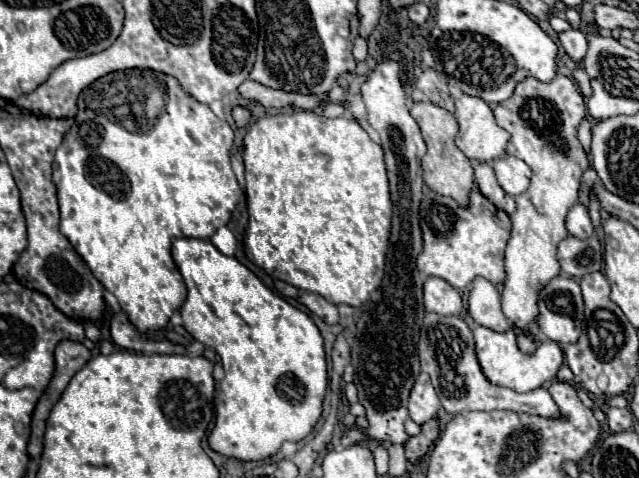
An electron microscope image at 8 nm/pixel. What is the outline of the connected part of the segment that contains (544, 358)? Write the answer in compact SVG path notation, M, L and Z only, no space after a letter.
M475 327L473 337L475 337L475 355L477 355L477 361L483 369L483 375L493 385L509 387L517 393L527 393L527 391L533 391L537 387L547 385L549 381L555 379L557 369L563 363L563 351L553 341L537 343L537 349L535 349L533 355L521 353L519 347L517 347L517 341L515 341L515 337L517 337L515 329L509 329L507 333L495 333L487 327Z

